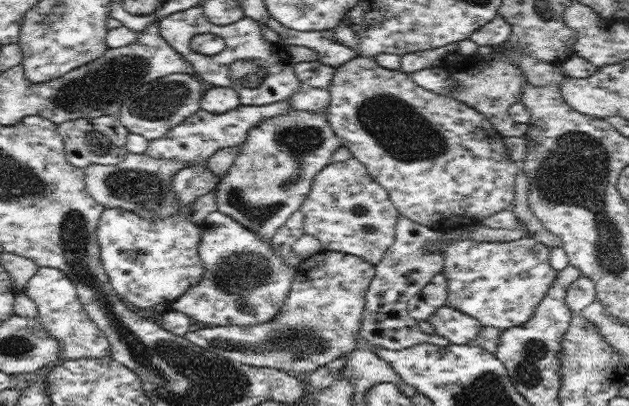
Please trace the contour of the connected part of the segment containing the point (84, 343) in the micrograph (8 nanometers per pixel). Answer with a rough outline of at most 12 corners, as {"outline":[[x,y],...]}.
{"outline":[[39,267],[22,291],[61,358],[111,354],[78,290],[56,268]]}

